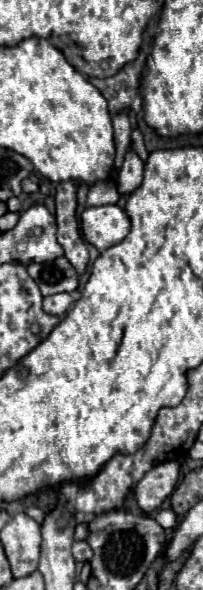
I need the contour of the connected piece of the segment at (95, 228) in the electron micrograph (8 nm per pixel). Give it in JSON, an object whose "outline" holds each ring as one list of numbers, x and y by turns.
{"outline":[[120,206,86,208,82,214,82,234,100,252,124,240,130,232,130,218]]}

